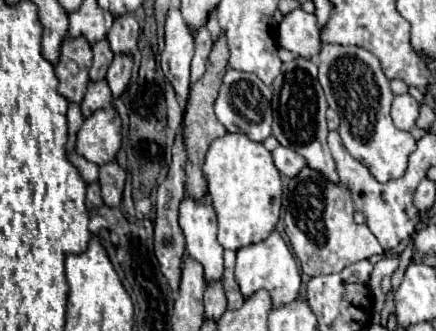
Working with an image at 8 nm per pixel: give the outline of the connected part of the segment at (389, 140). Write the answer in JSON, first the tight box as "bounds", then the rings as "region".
{"bounds":[318,43,416,183],"region":[[[328,43],[322,45],[318,55],[318,71],[328,107],[340,115],[338,133],[348,153],[366,165],[380,183],[402,177],[408,167],[408,155],[416,149],[416,141],[408,131],[400,131],[390,119],[394,93],[390,91],[390,81],[380,69],[380,61],[376,61],[366,49]]]}

